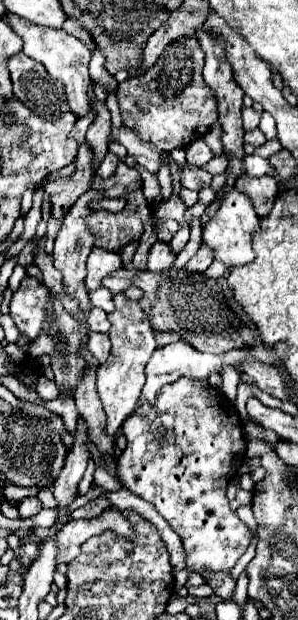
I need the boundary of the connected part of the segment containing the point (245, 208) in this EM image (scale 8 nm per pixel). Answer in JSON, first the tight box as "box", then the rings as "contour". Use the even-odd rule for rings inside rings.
{"box":[203,188,259,270],"contour":[[[235,188],[221,190],[221,194],[223,194],[223,198],[221,198],[219,212],[215,214],[215,218],[211,222],[205,224],[203,244],[207,244],[213,250],[215,260],[223,262],[231,270],[235,266],[243,266],[243,264],[249,264],[251,260],[255,260],[255,252],[251,248],[251,236],[259,230],[259,218],[255,216],[251,200],[247,200],[247,196],[243,196]]]}

